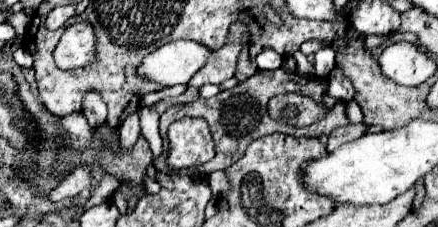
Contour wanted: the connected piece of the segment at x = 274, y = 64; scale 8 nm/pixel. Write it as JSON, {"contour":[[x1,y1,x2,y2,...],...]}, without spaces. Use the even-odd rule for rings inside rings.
{"contour":[[263,49,255,61,258,69,277,69,282,66,283,57,273,49]]}

